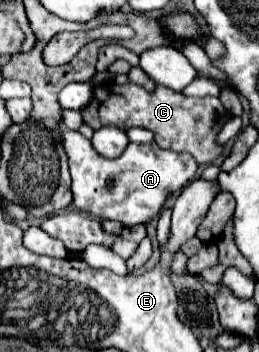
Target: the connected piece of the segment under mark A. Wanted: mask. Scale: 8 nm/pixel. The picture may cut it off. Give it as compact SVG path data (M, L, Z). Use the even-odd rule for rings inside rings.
M63 130L63 146L69 156L69 170L73 178L73 202L77 204L75 208L93 214L95 218L123 222L125 226L147 224L153 216L161 212L165 200L173 192L181 190L189 180L193 180L199 168L191 154L161 150L155 142L130 142L125 152L115 160L101 158L93 150L91 142L75 130ZM109 180L113 182L113 188L107 188Z

